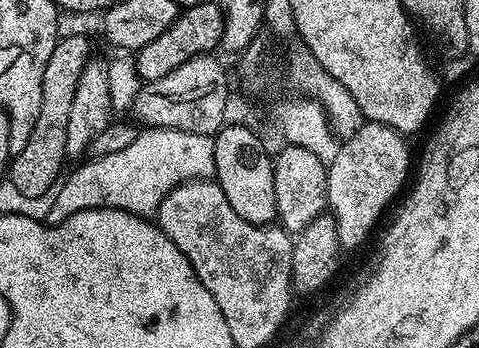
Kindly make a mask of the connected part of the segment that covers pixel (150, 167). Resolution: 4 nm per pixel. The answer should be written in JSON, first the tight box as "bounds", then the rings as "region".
{"bounds":[44,128,215,225],"region":[[[144,128],[134,142],[124,150],[114,154],[90,158],[82,162],[61,181],[58,198],[46,210],[44,221],[57,225],[79,211],[87,209],[119,209],[137,216],[152,216],[166,195],[185,181],[210,180],[215,175],[215,151],[213,137],[197,135],[194,132],[179,131],[173,128]]]}

